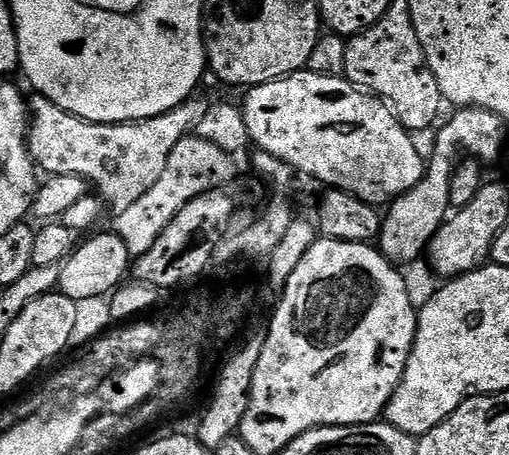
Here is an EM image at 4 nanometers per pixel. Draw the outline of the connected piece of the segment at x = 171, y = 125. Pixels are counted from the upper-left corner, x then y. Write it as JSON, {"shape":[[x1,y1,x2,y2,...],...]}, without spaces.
{"shape":[[45,95,33,96,28,129,28,151,33,163,48,175,81,175,116,213,130,209,138,197,154,189,170,153,174,153,174,145,195,132,210,106,209,100,193,97,165,115,139,119,136,123,91,123,62,110]]}

